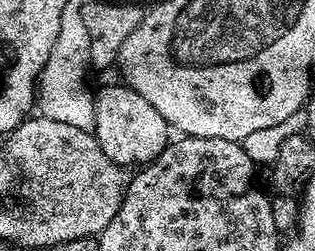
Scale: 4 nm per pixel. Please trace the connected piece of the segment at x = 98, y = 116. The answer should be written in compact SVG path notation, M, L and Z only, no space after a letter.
M124 82L109 84L101 93L97 92L94 99L94 130L99 146L111 162L122 166L144 166L150 164L171 142L169 123L151 106L143 94Z

